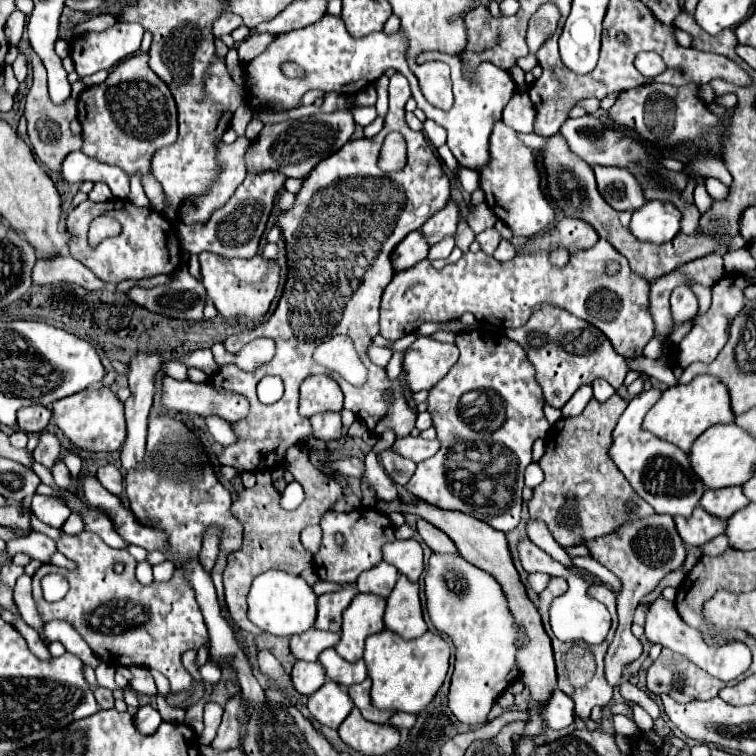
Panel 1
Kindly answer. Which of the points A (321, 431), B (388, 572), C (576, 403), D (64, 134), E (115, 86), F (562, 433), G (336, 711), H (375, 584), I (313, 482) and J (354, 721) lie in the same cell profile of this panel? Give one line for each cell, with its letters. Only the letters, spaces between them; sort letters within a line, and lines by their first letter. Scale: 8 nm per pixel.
A
B H
C
D
E
F
G
I
J

